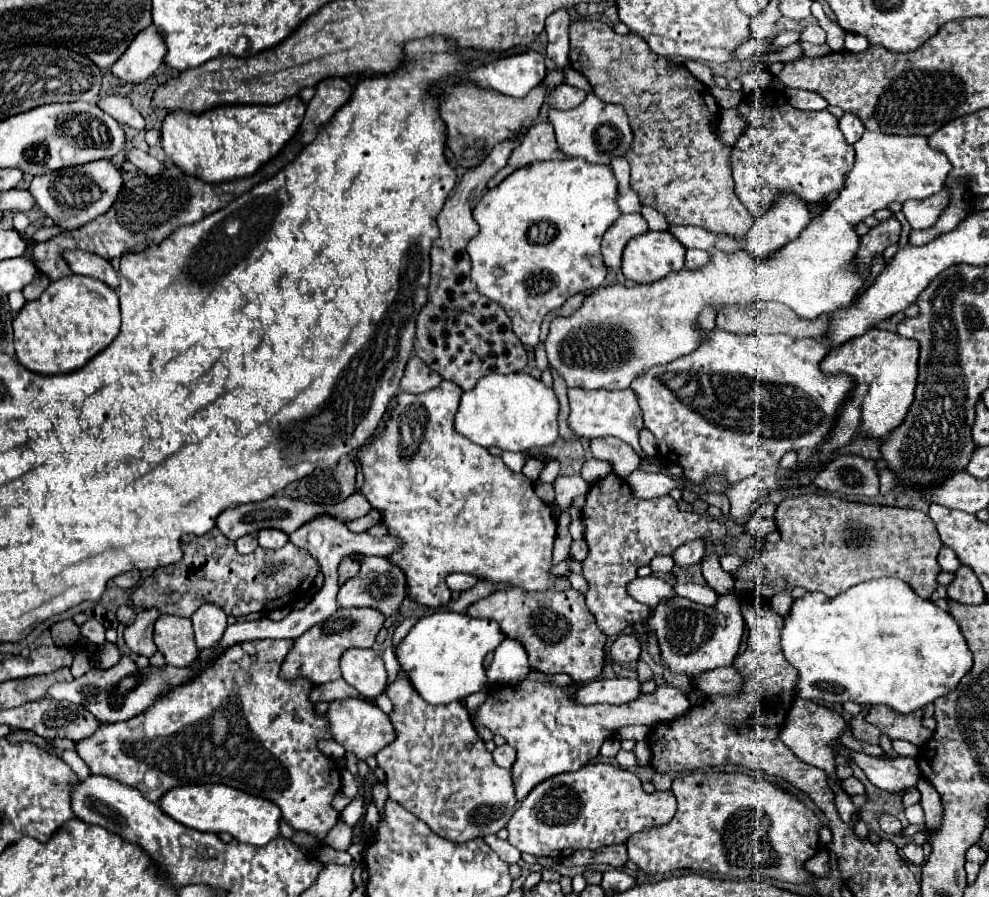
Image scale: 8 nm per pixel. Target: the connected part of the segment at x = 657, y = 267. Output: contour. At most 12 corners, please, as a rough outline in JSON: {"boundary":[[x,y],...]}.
{"boundary":[[672,233],[634,237],[622,273],[654,283],[684,269],[686,249]]}

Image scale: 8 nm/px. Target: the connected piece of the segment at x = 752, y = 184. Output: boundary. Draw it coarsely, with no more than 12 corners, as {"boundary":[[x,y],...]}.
{"boundary":[[738,105],[730,161],[754,217],[784,191],[840,191],[854,163],[830,111]]}

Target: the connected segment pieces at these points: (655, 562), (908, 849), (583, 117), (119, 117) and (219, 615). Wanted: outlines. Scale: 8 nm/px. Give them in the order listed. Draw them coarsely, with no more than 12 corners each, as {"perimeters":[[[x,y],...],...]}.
{"perimeters":[[[658,555],[650,561],[654,573],[666,573],[674,561],[670,555]],[[908,843],[902,853],[910,863],[922,865],[924,851],[920,845]],[[594,93],[550,109],[566,157],[608,165],[632,143],[624,107]],[[110,95],[98,107],[118,123],[144,129],[144,117],[126,97]],[[206,603],[192,615],[198,649],[212,647],[226,629],[222,607]]]}

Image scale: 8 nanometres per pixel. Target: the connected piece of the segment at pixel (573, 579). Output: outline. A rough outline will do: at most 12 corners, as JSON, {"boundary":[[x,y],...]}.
{"boundary":[[567,571],[564,574],[572,588],[586,594],[588,583],[580,574]]}

